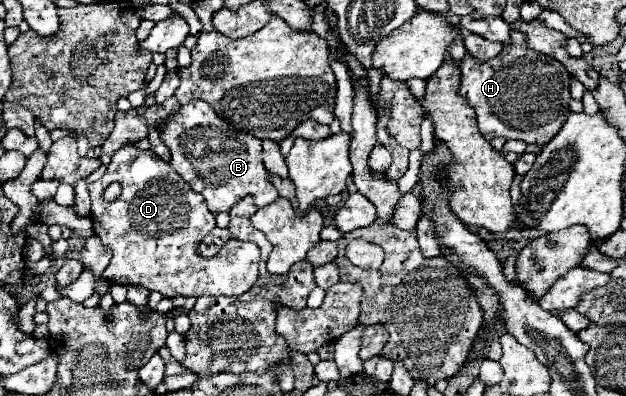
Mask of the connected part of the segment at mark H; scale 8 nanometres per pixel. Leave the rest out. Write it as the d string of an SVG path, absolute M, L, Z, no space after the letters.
M534 52L534 60L530 60L530 62L532 64L524 64L526 66L524 70L518 70L522 64L496 64L496 58L492 58L488 62L476 62L470 54L464 56L460 94L474 106L476 116L478 116L480 134L486 140L502 136L506 140L514 138L514 140L522 140L526 144L544 146L558 134L558 130L566 122L566 116L570 114L570 110L568 110L570 74L566 72L566 68L562 68L562 64L558 64L558 60L538 54L538 52Z

